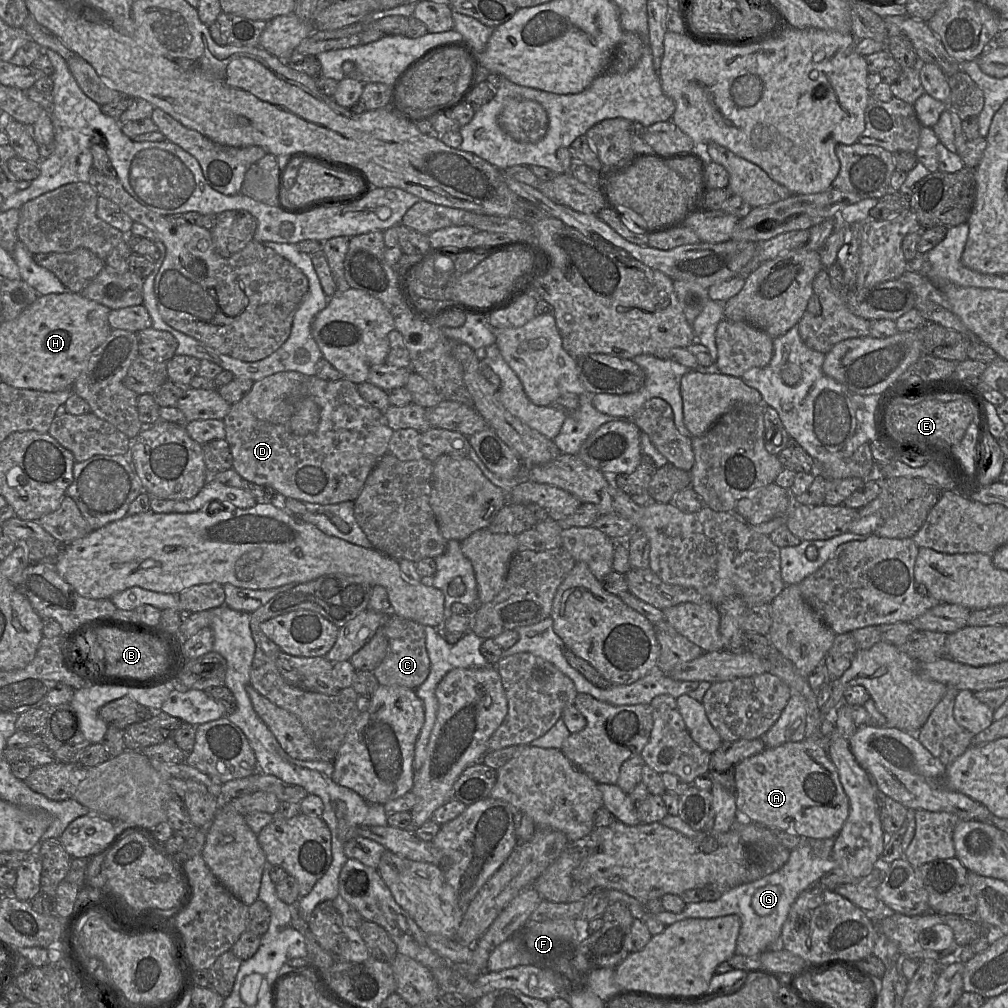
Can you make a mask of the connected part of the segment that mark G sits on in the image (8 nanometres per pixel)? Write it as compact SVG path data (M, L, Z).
M835 838L801 839L798 847L791 850L789 860L780 870L756 881L726 890L716 901L688 903L680 913L664 910L650 915L666 926L688 918L709 919L738 915L741 919L741 928L735 952L747 958L757 958L770 950L771 945L780 938L782 927L797 897L813 885L818 885L819 880L835 868L835 861L832 858L834 842Z

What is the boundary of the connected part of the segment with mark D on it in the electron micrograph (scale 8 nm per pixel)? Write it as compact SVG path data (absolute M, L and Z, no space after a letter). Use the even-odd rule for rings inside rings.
M284 371L270 375L254 382L251 391L239 402L231 405L229 412L223 419L225 424L225 441L229 444L233 457L233 469L244 479L261 486L270 486L284 498L293 498L301 502L316 503L321 505L338 504L345 501L355 501L361 493L365 481L382 457L389 452L389 441L394 430L388 425L384 414L364 400L357 388L357 384L346 378L338 381L325 381L316 375L305 375L295 371ZM310 396L320 408L320 423L314 433L298 436L290 429L290 419L294 412L294 403L301 397Z

